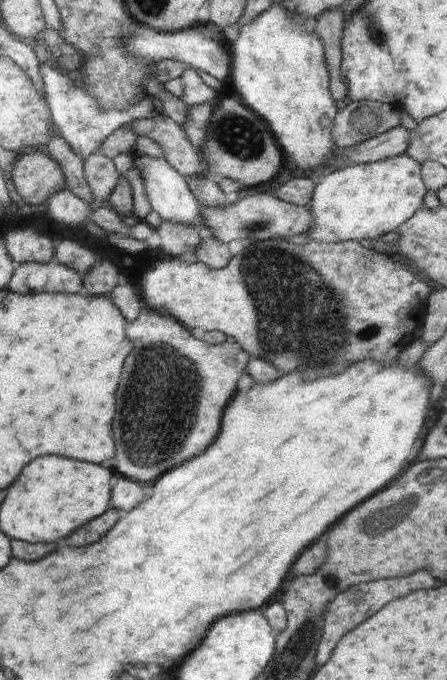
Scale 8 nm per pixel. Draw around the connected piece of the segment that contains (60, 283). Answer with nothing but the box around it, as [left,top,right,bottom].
[9,261,82,294]

